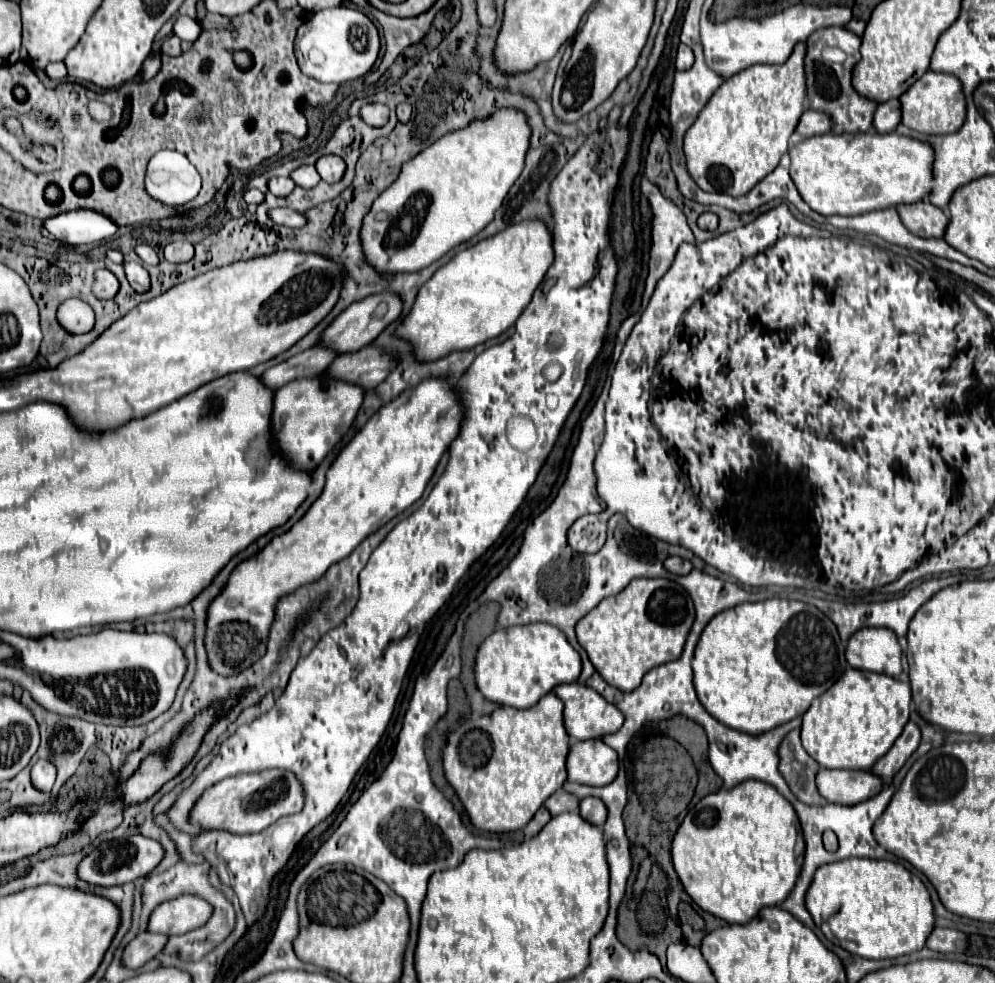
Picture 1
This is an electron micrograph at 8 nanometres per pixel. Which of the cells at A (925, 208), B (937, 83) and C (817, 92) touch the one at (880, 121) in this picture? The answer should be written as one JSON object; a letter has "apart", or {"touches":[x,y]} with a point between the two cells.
{"A":"apart","B":{"touches":[900,109]},"C":{"touches":[872,118]}}

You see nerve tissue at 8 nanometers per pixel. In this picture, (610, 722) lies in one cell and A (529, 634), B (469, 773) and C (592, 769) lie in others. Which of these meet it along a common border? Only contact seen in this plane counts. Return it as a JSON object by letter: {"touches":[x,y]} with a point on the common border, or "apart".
{"A":{"touches":[562,684]},"B":{"touches":[562,715]},"C":{"touches":[586,739]}}

